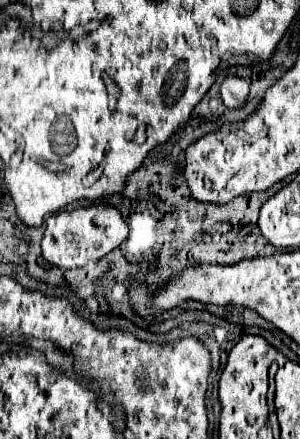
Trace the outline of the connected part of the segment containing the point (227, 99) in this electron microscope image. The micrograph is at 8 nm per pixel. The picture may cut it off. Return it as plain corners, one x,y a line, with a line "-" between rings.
225,77
221,83
221,101
227,109
239,109
241,105
247,103
249,97
249,83
241,77

